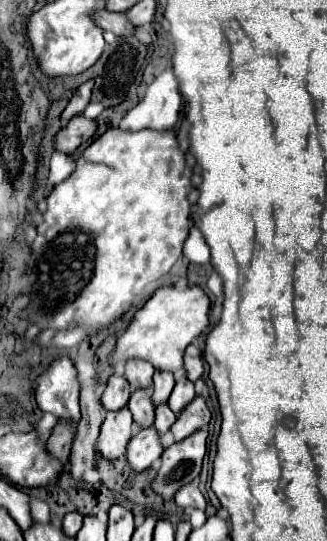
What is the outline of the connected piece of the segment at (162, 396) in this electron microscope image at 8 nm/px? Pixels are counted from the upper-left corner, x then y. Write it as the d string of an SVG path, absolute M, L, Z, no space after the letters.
M154 372L154 384L152 384L152 404L164 404L170 398L170 392L174 388L174 376L170 372Z

